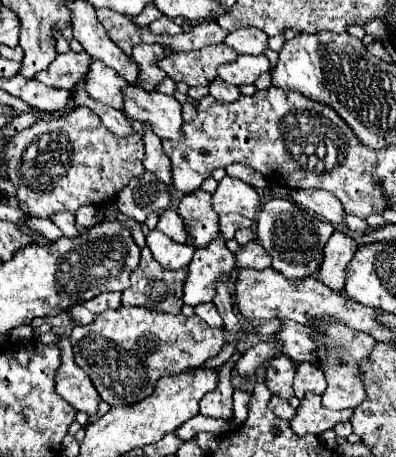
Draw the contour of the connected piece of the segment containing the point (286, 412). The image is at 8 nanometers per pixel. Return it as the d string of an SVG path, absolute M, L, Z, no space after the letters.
M271 397L269 407L271 407L271 411L273 411L277 417L287 419L287 421L291 421L291 419L293 419L293 415L295 415L295 409L291 409L291 405L289 405L287 401L279 399L279 397Z

